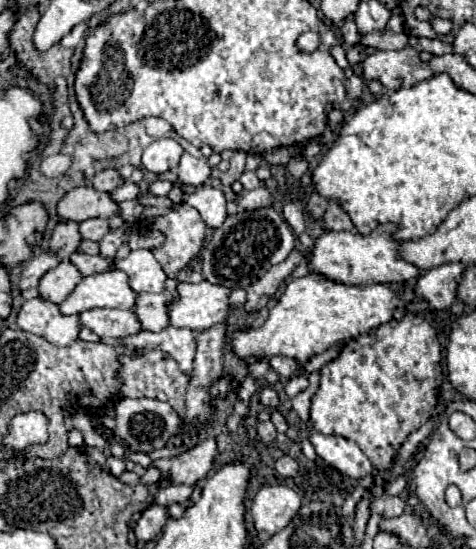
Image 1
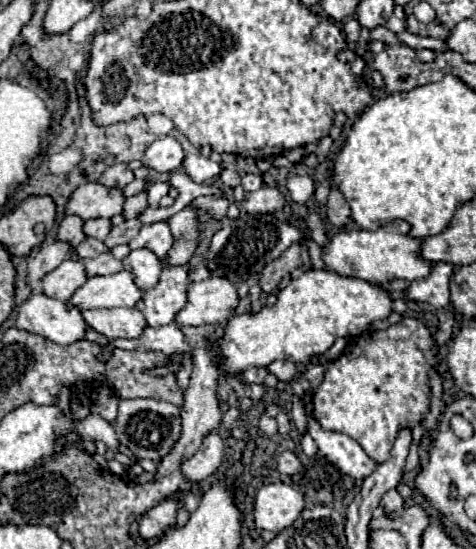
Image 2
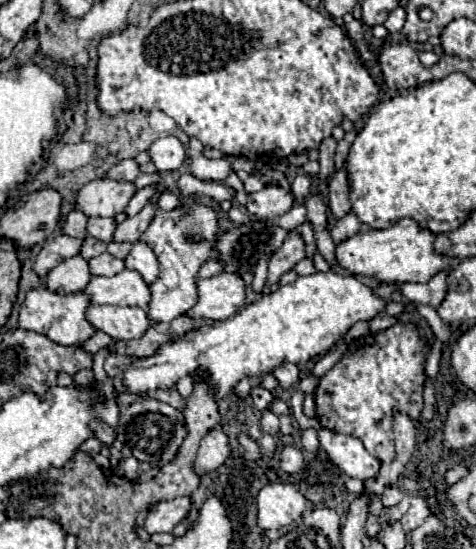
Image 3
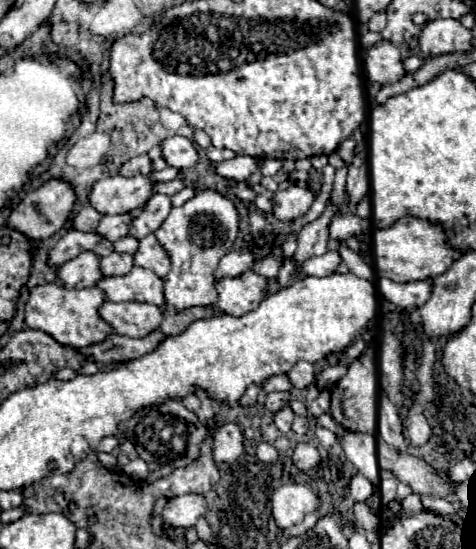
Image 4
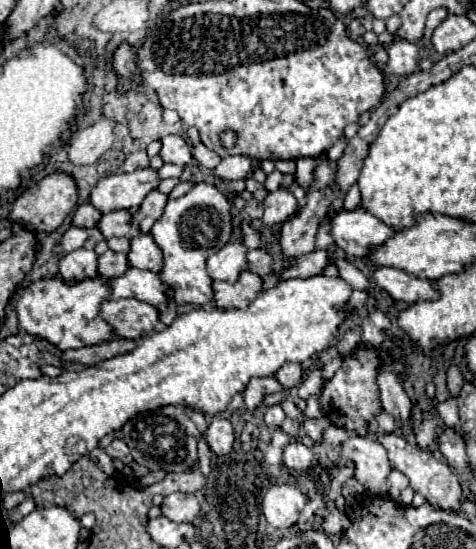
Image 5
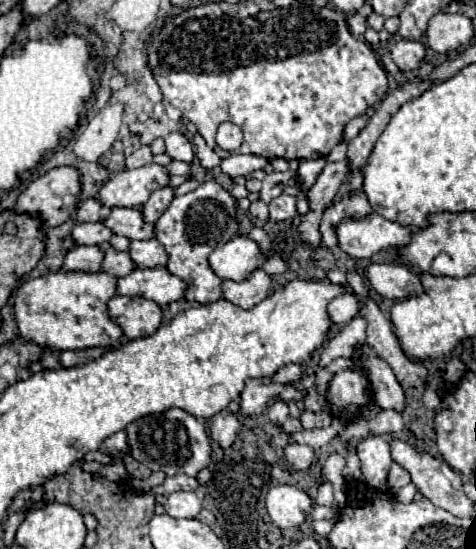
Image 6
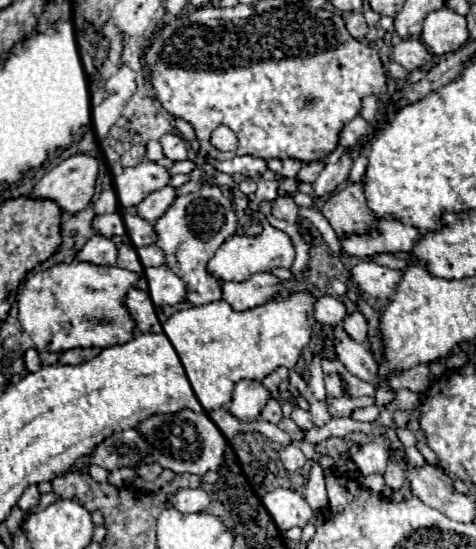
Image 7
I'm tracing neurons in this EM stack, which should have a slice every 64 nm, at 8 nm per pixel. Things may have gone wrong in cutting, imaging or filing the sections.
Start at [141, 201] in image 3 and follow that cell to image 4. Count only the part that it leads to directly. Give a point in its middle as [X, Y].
[169, 189]

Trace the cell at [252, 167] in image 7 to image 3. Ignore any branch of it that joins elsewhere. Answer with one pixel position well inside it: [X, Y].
[204, 169]

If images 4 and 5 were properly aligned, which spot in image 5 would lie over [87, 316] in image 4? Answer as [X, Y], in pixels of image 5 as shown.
[80, 316]

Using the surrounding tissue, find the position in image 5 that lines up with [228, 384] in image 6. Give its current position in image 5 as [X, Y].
[228, 384]

